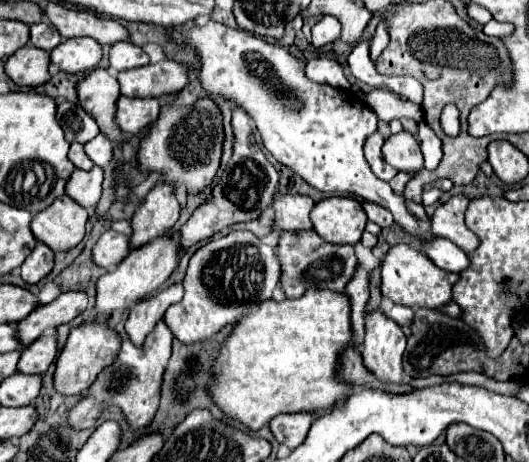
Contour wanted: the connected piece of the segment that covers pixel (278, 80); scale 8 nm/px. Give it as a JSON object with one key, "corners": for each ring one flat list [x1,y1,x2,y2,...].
{"corners":[[209,20,205,26,193,26,189,30,173,30,173,40,179,44,191,44,199,52,199,80,207,92,221,94,227,100,235,100,245,112,253,118,263,146,273,154,277,162,291,168,299,174,307,184,321,192,347,192,357,198,377,202,391,210,397,224,401,224,409,234,417,238,431,238,419,228,419,220,405,208,401,196,393,194,389,182,379,180,365,162,363,144,369,132,377,130,377,116,369,106,351,90,333,88,329,84,317,84,309,80,303,72,305,62,291,56,283,46,269,44,263,38,257,38,245,30,233,30,225,24]]}

